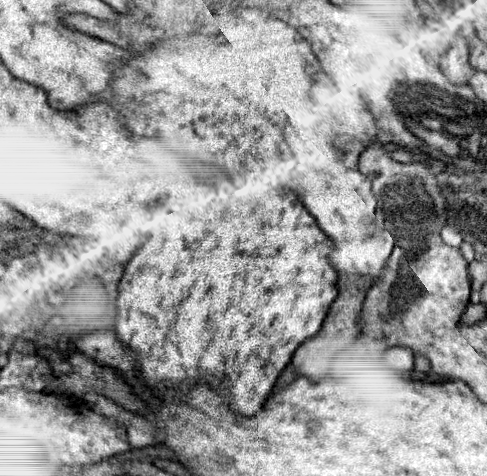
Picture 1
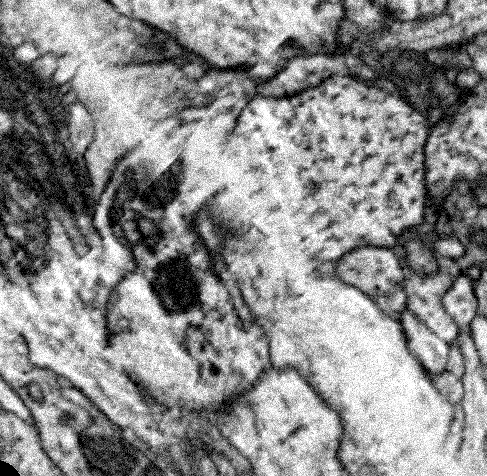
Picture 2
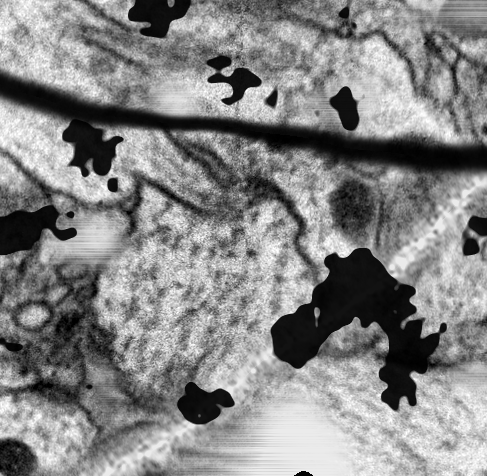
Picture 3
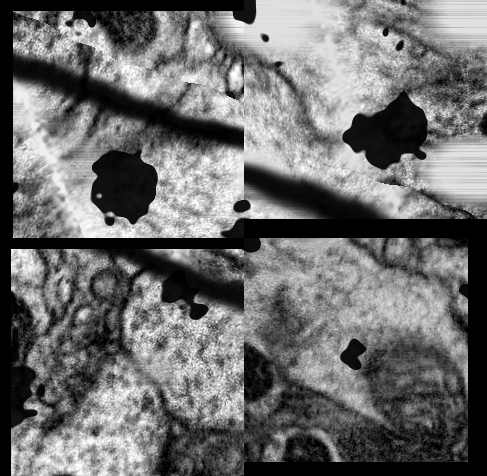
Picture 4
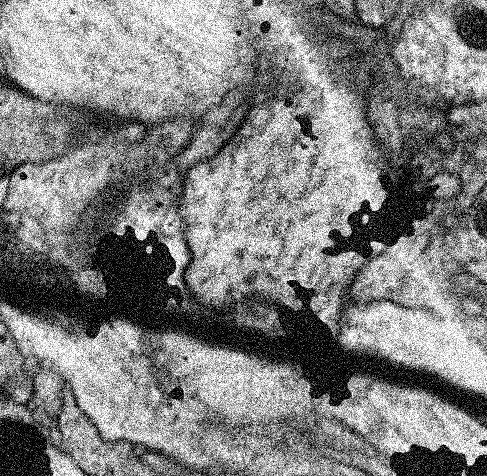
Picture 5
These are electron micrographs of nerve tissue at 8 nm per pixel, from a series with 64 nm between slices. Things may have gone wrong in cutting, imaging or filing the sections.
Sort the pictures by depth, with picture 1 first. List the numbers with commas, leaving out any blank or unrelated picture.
1, 3, 5, 2, 4

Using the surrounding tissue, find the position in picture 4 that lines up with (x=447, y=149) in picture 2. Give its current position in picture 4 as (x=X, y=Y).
(x=138, y=401)

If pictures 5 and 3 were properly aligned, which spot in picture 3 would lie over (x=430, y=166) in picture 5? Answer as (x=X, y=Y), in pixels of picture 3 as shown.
(x=48, y=334)

